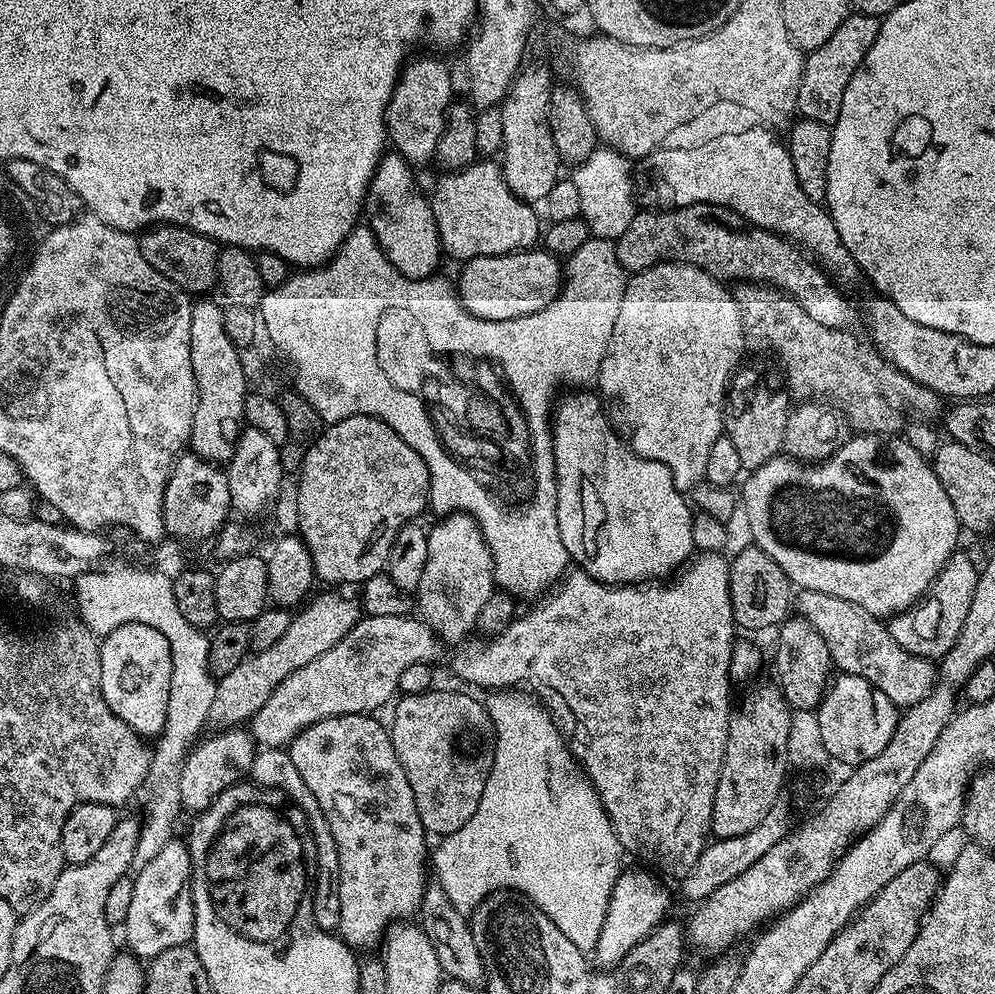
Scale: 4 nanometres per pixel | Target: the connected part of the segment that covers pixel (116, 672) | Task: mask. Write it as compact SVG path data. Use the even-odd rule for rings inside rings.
M123 624L100 640L100 689L104 695L106 706L122 722L126 722L135 732L145 738L159 737L164 730L164 723L168 715L166 706L170 698L170 682L172 681L172 655L170 654L170 642L154 630L149 624Z

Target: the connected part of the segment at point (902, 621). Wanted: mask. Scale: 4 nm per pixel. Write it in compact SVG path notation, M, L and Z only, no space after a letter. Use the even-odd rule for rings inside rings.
M963 550L953 552L952 557L946 562L946 566L936 575L936 581L928 589L922 603L887 621L894 642L898 642L898 646L902 646L902 650L910 650L910 654L918 654L927 660L946 655L950 646L954 646L958 626L970 610L977 575L978 564L976 568L975 562Z

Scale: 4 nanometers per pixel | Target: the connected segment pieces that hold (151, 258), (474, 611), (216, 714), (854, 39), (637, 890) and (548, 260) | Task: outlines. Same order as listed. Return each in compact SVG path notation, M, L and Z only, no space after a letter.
M157 224L149 227L139 237L142 258L158 270L170 282L174 282L182 291L195 294L208 294L211 288L217 287L218 254L220 248L217 241L209 236L198 234L189 228L180 228L177 224Z
M453 512L435 522L433 528L427 529L426 567L422 569L422 582L416 588L414 600L418 612L420 608L419 615L441 641L449 640L456 646L473 631L482 606L494 591L492 555L473 516Z
M324 591L328 592L321 596L313 595L293 615L286 634L282 634L282 638L278 638L278 642L274 642L270 650L262 650L251 658L245 658L238 666L234 666L234 670L230 670L230 674L217 679L214 703L210 705L208 715L208 724L214 726L213 729L247 725L252 716L258 714L262 706L266 706L266 698L274 694L274 690L287 676L306 666L306 662L314 662L318 654L326 654L330 646L338 646L338 642L342 642L342 638L350 634L353 626L362 619L361 605L357 601L355 604L348 596L335 596L332 593L335 591Z
M849 14L846 22L822 42L822 46L811 49L805 55L802 82L798 86L796 99L797 113L805 120L822 122L829 126L836 123L838 110L842 110L842 94L846 94L846 86L850 86L850 78L862 66L866 54L870 54L870 46L874 46L874 38L878 38L880 21L872 16Z
M624 870L617 878L606 912L606 922L602 924L602 934L598 934L598 946L594 953L594 960L598 963L619 965L620 960L626 958L626 954L634 950L634 946L638 946L638 942L645 940L659 924L665 923L667 916L664 915L672 900L664 889L665 881L659 875L648 872Z
M543 250L511 252L501 256L479 256L467 261L460 272L458 295L460 304L474 318L483 320L509 320L526 318L526 314L538 314L538 310L548 308L560 293L562 287L562 264L552 253Z

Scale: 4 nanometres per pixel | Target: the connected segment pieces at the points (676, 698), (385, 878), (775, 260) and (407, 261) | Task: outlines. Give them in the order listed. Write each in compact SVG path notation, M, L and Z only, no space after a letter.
M700 554L679 575L667 582L641 582L619 586L603 584L590 578L590 574L579 570L569 570L547 595L537 599L529 607L533 608L524 617L514 619L512 624L506 626L504 630L483 642L472 638L474 640L469 639L467 642L461 643L455 649L456 657L452 660L453 670L466 683L473 684L476 688L488 688L487 690L516 690L519 688L527 690L545 709L551 712L552 719L555 720L560 731L564 733L565 740L568 741L568 749L576 757L580 767L584 769L585 775L596 788L596 793L600 796L602 806L608 812L612 827L618 834L618 842L624 847L625 853L633 852L638 859L653 864L653 866L648 866L665 877L683 878L687 875L698 862L705 845L709 843L714 794L728 745L728 720L734 711L733 681L730 679L732 645L737 639L738 629L732 609L732 591L730 590L732 574L729 561L723 560L724 558L720 554Z
M372 714L331 716L322 722L314 722L310 727L302 729L286 748L290 754L290 758L294 762L294 766L298 766L298 774L302 774L302 779L306 782L306 786L310 786L314 798L318 798L318 806L322 806L324 820L328 824L330 834L336 843L336 868L338 869L338 873L340 872L340 881L336 884L336 900L340 903L340 929L338 929L338 935L353 950L372 948L376 943L379 945L385 939L386 933L393 925L397 922L404 922L409 918L415 917L420 911L424 888L430 879L429 837L426 835L422 826L422 818L418 818L418 810L414 806L414 790L410 790L410 782L406 778L406 770L402 770L402 762L398 762L398 754L392 745L392 737L389 729L385 725L383 728L375 720L376 718Z
M691 204L681 208L668 206L663 210L648 211L652 212L637 211L626 234L622 234L614 242L618 262L624 267L625 273L645 272L656 264L692 264L721 282L732 280L731 282L768 284L771 288L779 288L796 300L798 306L802 306L802 310L806 310L806 314L814 318L814 322L822 322L822 326L845 330L853 327L852 323L856 320L855 306L835 288L837 285L830 279L829 273L801 245L787 240L785 236L779 236L777 232L756 228L744 221L737 212L717 204Z
M385 155L372 176L362 212L365 217L368 215L367 227L372 229L384 257L408 279L422 280L439 269L436 267L440 264L442 249L429 197L420 193L412 172L401 156Z

